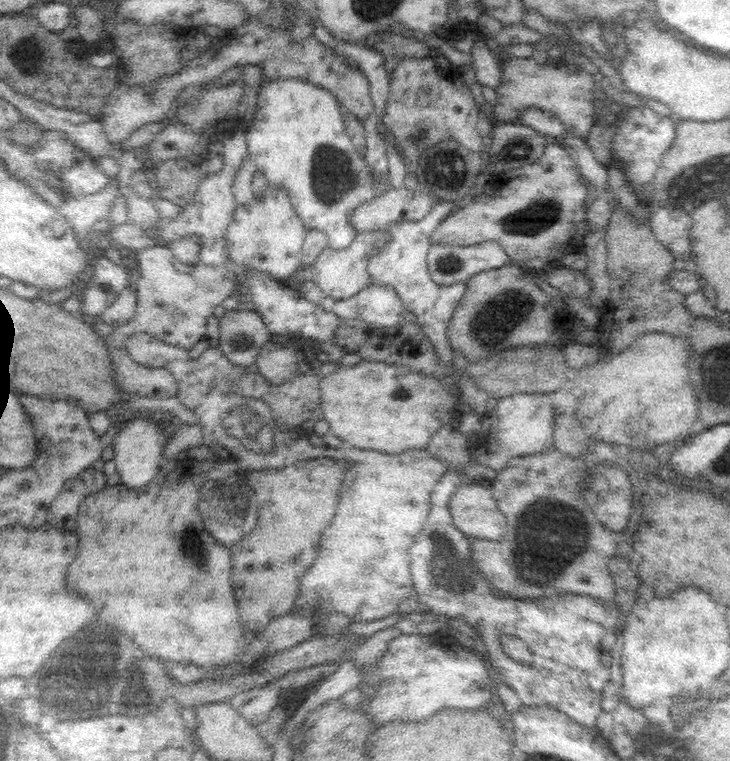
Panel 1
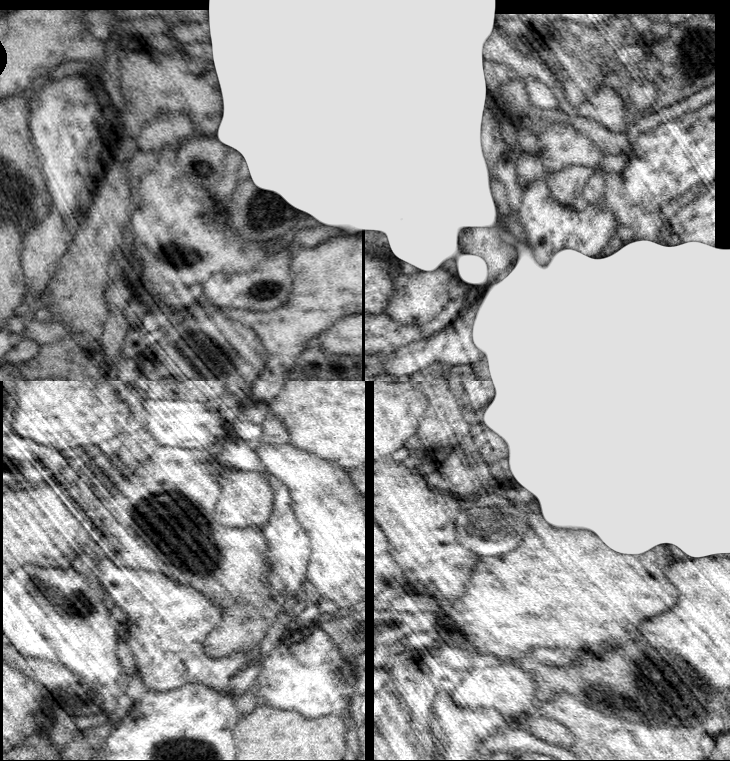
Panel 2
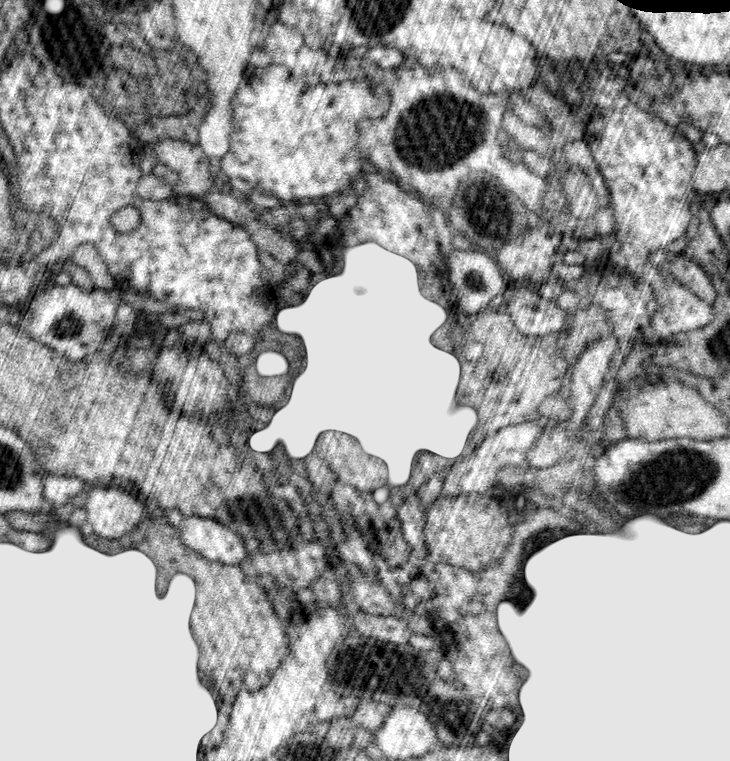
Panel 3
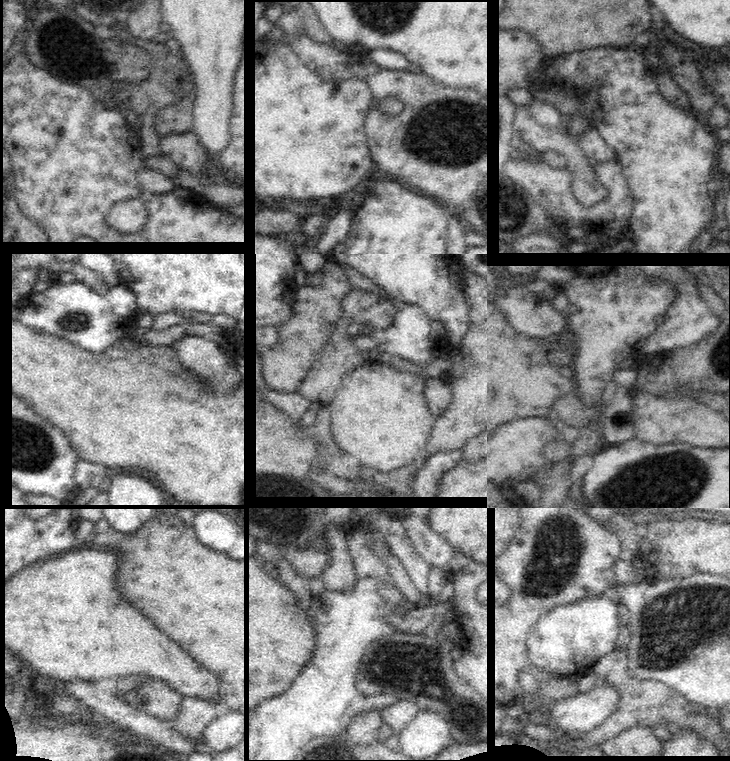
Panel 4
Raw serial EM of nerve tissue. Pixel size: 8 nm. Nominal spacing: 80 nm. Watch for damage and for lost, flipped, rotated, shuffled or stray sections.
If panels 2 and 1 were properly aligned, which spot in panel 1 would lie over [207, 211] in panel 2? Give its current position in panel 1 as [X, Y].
[507, 185]

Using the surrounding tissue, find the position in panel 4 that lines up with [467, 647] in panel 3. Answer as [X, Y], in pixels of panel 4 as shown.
[478, 637]

